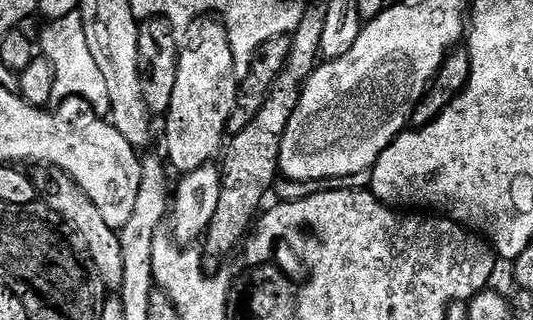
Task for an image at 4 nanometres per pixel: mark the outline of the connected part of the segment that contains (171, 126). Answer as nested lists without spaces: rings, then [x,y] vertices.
[[[214,18],[199,19],[193,36],[194,41],[178,53],[176,90],[172,90],[170,109],[164,114],[165,159],[171,169],[178,170],[181,175],[198,170],[219,157],[228,136],[230,116],[237,109],[240,95],[240,79],[234,69],[232,46],[224,24]]]

